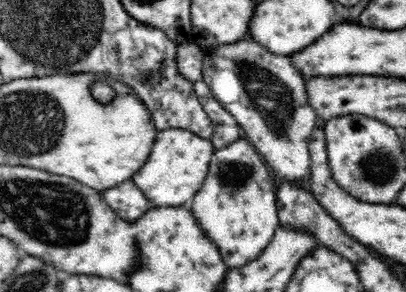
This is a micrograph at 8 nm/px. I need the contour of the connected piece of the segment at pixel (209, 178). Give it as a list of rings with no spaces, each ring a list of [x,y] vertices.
[[[237,139],[212,155],[202,189],[194,195],[192,211],[229,268],[252,263],[272,241],[280,225],[275,186],[270,167],[249,141]]]

